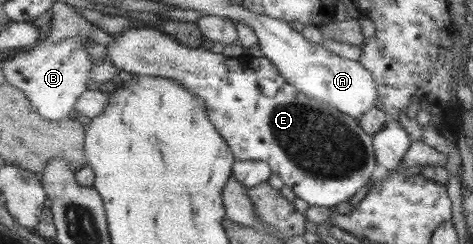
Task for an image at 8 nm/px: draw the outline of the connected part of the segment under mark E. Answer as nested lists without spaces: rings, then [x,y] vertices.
[[[133,25],[113,34],[106,53],[106,60],[120,71],[136,76],[162,76],[185,85],[208,106],[212,123],[231,145],[237,161],[269,163],[271,170],[290,187],[295,196],[309,205],[334,208],[344,201],[348,202],[371,182],[378,164],[373,135],[363,130],[357,118],[342,113],[332,104],[317,100],[288,83],[276,64],[264,56],[242,55],[232,58],[202,48],[188,49],[172,36],[160,32],[160,29],[143,25]]]

